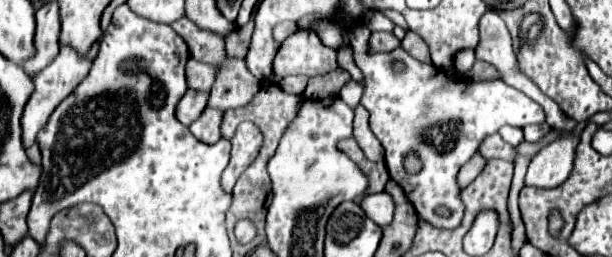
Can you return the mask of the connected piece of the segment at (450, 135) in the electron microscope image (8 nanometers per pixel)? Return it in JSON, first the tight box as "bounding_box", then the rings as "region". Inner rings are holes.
{"bounding_box":[347,25,545,229],"region":[[[355,25],[347,31],[349,37],[349,45],[355,51],[355,63],[357,67],[363,71],[365,75],[365,91],[361,97],[361,105],[367,107],[367,111],[371,113],[371,129],[375,133],[375,137],[381,141],[383,149],[385,149],[385,165],[387,171],[391,175],[391,179],[395,183],[401,185],[401,189],[405,191],[405,197],[413,203],[417,215],[427,221],[429,225],[437,227],[437,229],[455,229],[461,225],[463,219],[463,211],[465,205],[459,199],[461,187],[457,185],[457,173],[461,169],[463,163],[467,163],[471,159],[471,155],[479,149],[481,141],[487,135],[497,133],[499,127],[503,125],[511,125],[511,127],[525,127],[525,125],[533,125],[533,123],[543,123],[545,121],[545,113],[541,109],[541,105],[537,105],[535,101],[531,101],[529,97],[525,97],[521,91],[509,87],[503,81],[487,81],[487,83],[471,83],[465,77],[459,77],[455,81],[447,81],[447,75],[433,67],[433,65],[425,65],[417,59],[413,59],[409,53],[405,53],[401,47],[393,53],[375,53],[369,55],[367,53],[367,41],[369,41],[369,29],[367,25]],[[393,61],[401,61],[405,65],[405,69],[401,73],[393,71]],[[415,151],[419,153],[421,161],[423,161],[423,169],[415,175],[409,175],[403,169],[403,157]],[[445,205],[451,209],[451,217],[439,217],[435,215],[435,207]]]}

